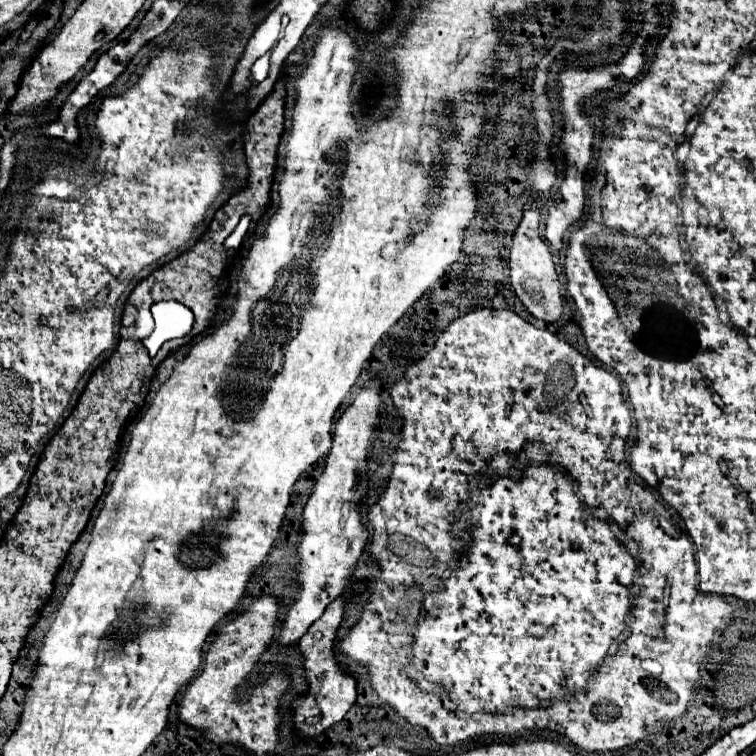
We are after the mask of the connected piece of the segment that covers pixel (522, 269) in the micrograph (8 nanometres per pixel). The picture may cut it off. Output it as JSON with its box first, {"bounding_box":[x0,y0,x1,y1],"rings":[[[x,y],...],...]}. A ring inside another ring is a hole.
{"bounding_box":[510,208,562,322],"rings":[[[535,208],[525,209],[522,222],[518,224],[516,232],[512,234],[512,246],[510,246],[510,282],[518,298],[524,302],[528,312],[534,318],[556,322],[562,316],[562,296],[560,296],[560,282],[556,274],[556,266],[552,262],[550,248],[540,238],[539,211]]]}

